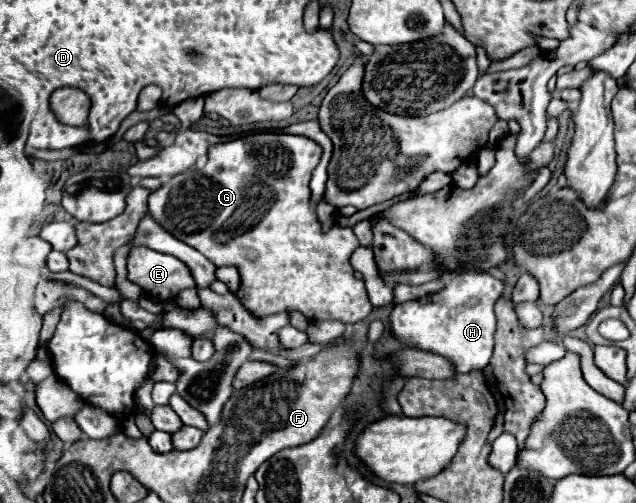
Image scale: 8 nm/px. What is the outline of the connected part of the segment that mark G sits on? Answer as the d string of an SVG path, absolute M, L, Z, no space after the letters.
M256 132L256 134L248 134L244 138L236 138L236 140L230 140L230 142L224 142L224 144L216 144L210 148L210 154L208 154L208 162L204 168L200 170L188 170L188 172L182 172L174 178L170 178L166 184L162 184L158 190L150 192L150 198L148 198L148 212L152 214L152 218L156 222L160 222L160 226L164 226L172 236L176 236L178 240L186 242L188 246L196 248L198 252L202 252L214 266L236 266L238 272L240 272L240 302L244 308L250 310L252 316L256 318L264 318L264 316L270 316L270 314L276 314L276 312L284 312L284 310L298 310L302 312L308 320L340 320L344 324L356 324L360 322L362 318L366 318L372 310L372 304L368 300L368 294L366 294L366 288L364 288L364 282L362 280L356 280L352 276L352 266L350 266L350 254L360 246L352 228L342 228L338 224L332 224L330 232L324 234L320 230L320 222L316 218L316 210L314 206L310 204L310 188L308 188L308 182L310 182L310 176L312 176L312 170L318 166L322 158L322 146L306 136L292 136L292 134L276 134L276 132Z

